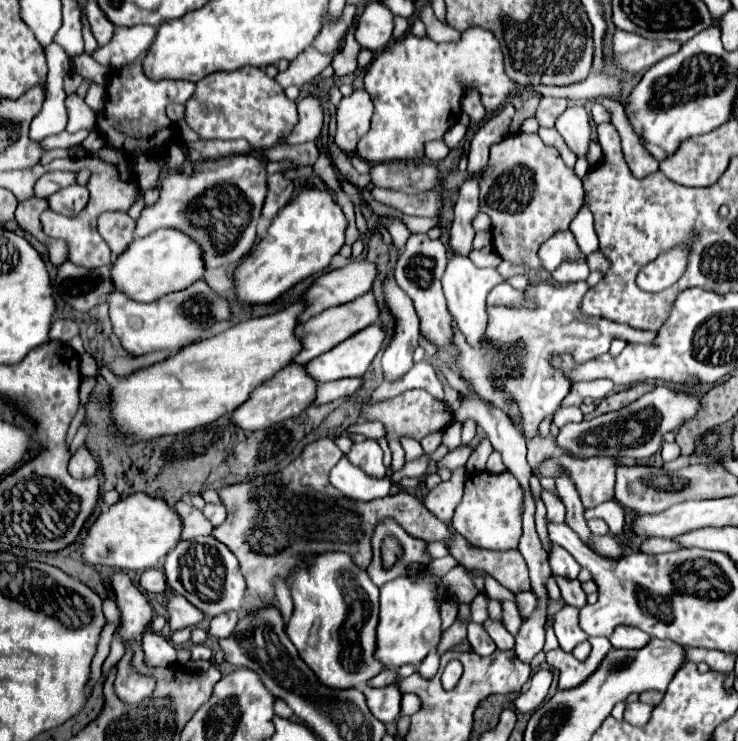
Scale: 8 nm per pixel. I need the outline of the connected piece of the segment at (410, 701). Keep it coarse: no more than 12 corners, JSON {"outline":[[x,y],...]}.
{"outline":[[403,694],[401,714],[413,716],[421,702],[415,694]]}

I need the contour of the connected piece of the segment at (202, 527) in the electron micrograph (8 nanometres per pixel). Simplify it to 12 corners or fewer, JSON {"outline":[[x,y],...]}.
{"outline":[[177,502],[181,540],[211,534],[213,526],[189,502]]}

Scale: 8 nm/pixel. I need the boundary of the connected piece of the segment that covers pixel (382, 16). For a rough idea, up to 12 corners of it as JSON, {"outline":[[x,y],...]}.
{"outline":[[375,2],[355,28],[361,48],[383,50],[391,40],[393,14]]}

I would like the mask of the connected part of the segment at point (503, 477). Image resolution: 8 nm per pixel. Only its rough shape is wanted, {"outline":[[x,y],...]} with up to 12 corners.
{"outline":[[475,472],[453,528],[477,548],[517,548],[523,490]]}

